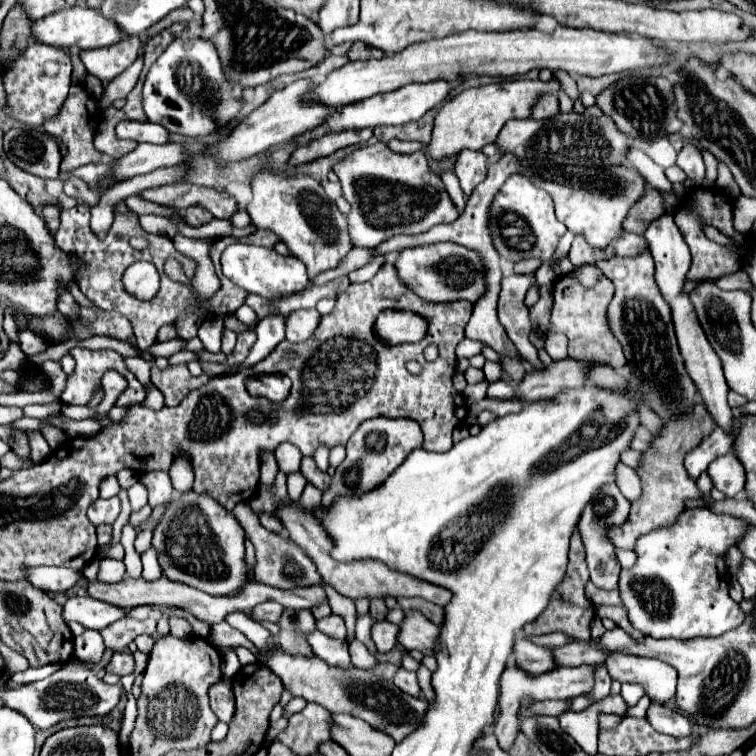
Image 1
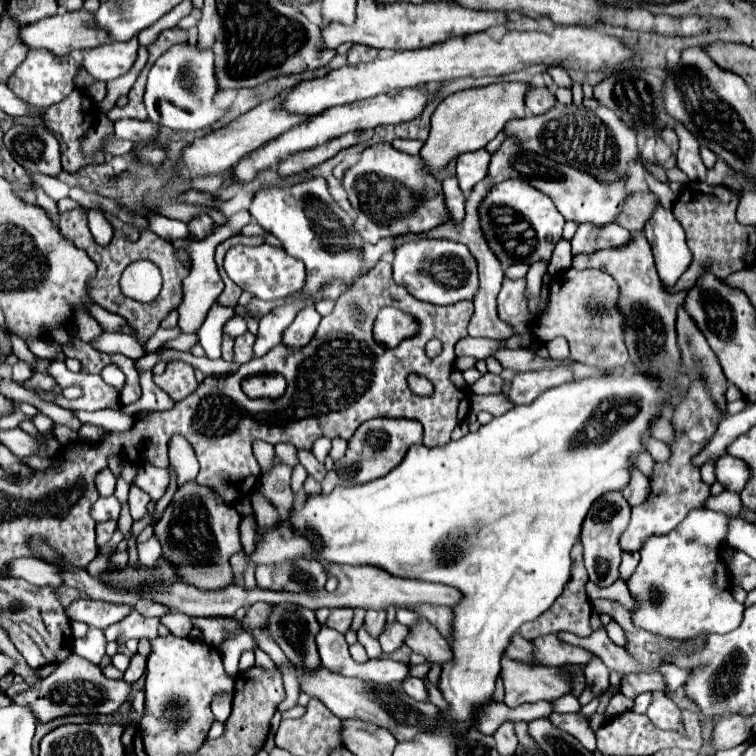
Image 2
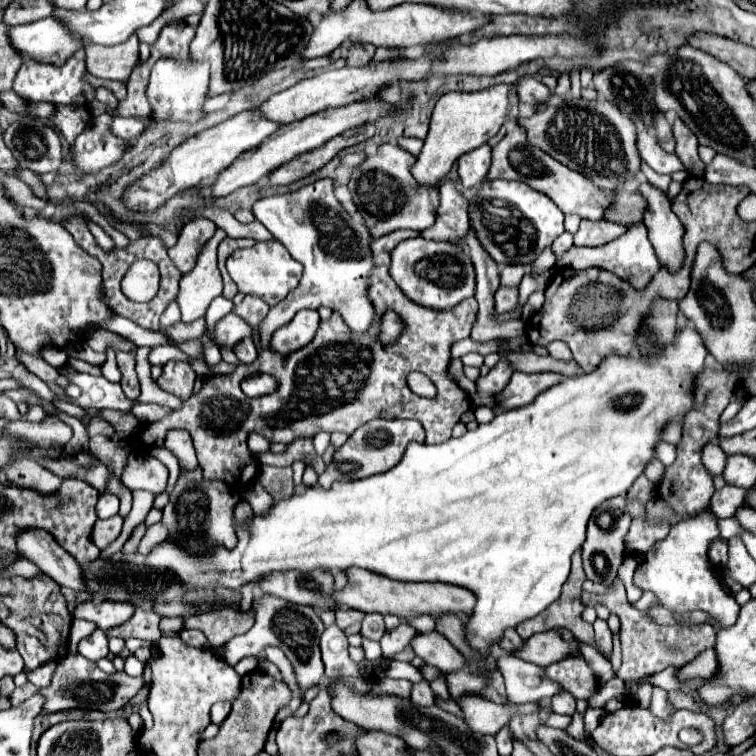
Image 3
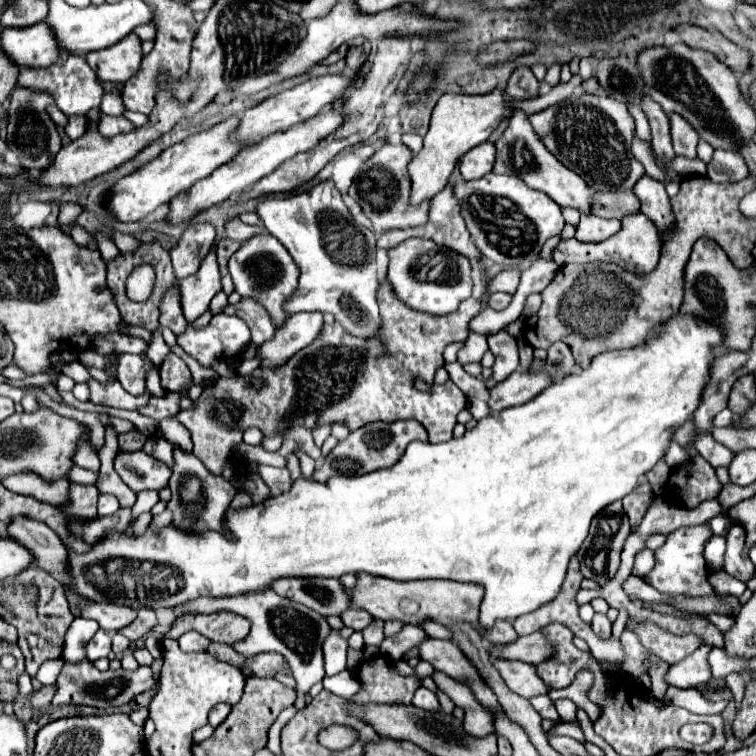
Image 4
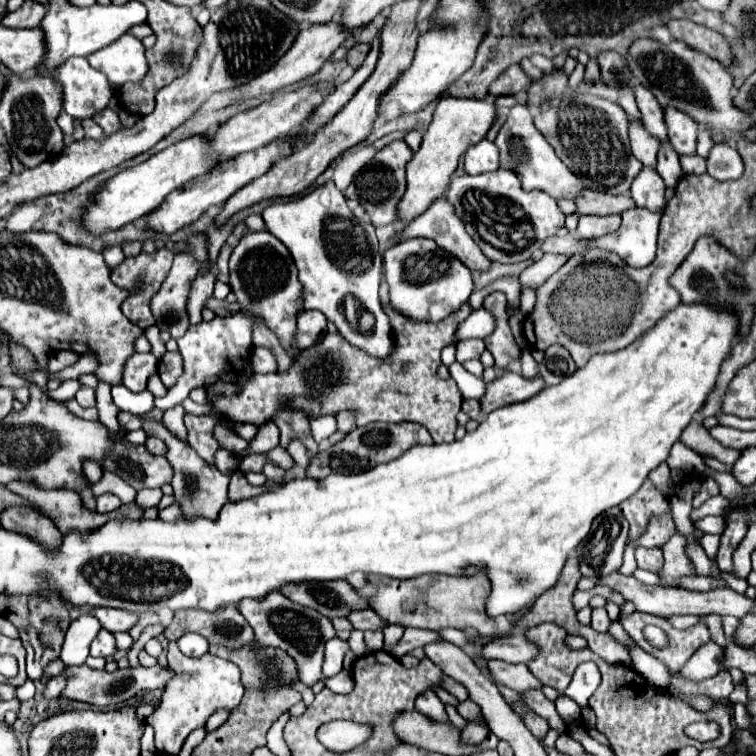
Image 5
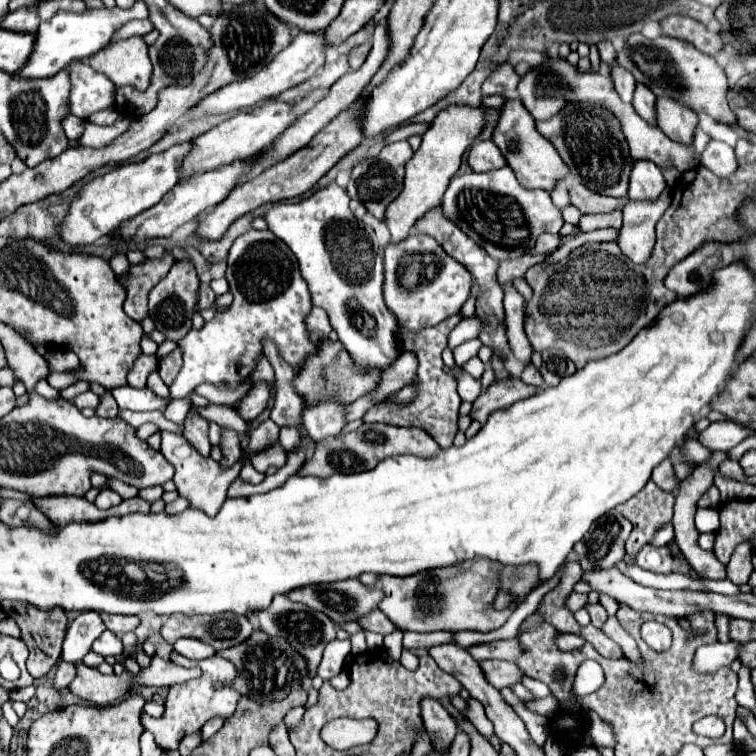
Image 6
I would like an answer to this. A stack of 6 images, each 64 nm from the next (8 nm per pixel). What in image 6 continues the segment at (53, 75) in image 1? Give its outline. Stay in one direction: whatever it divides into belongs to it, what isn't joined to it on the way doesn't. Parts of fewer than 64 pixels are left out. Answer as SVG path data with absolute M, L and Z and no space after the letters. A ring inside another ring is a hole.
M80 60L70 64L70 82L70 110L74 116L86 120L90 114L114 106L116 86L88 64Z

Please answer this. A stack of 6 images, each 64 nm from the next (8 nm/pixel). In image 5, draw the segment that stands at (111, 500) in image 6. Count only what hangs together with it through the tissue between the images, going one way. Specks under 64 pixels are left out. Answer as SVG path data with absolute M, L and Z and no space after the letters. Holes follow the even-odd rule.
M102 494L102 496L96 498L96 510L98 510L98 512L112 512L112 510L116 510L120 504L122 504L120 498L114 496L114 494Z

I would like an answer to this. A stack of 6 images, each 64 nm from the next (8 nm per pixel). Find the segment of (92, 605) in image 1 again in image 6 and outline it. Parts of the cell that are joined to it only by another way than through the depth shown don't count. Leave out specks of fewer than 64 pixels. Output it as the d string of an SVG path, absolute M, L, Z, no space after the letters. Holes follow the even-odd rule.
M100 614L106 628L114 634L124 634L124 632L134 632L140 624L138 616L120 616L120 614Z

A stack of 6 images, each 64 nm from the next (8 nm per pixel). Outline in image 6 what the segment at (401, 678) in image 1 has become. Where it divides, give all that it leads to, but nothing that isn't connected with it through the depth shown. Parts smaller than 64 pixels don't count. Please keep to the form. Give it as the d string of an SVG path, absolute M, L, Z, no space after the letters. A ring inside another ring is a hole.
M432 698L422 700L422 718L424 718L424 726L428 728L434 752L446 754L454 736L458 734L456 720L448 712L444 712L438 700Z

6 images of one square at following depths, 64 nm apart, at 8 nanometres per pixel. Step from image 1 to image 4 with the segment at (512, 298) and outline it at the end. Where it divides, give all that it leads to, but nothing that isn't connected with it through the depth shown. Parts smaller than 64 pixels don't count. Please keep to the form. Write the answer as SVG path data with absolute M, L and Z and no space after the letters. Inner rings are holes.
M496 292L488 298L488 306L496 311L504 310L508 306L508 302L511 302L511 299L512 296L507 293Z

